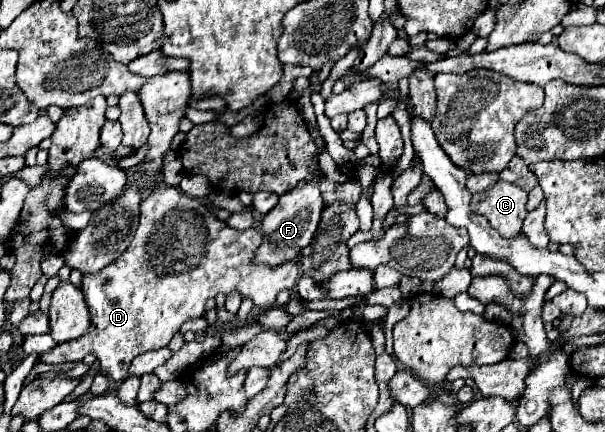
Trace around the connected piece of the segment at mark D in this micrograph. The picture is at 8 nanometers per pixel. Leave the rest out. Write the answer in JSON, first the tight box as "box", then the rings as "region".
{"box":[40,183,300,381],"region":[[[160,183],[140,203],[140,223],[132,245],[114,265],[82,277],[82,293],[92,317],[90,331],[74,341],[58,343],[40,359],[44,363],[64,363],[82,361],[94,353],[110,379],[124,381],[134,357],[166,347],[180,325],[200,317],[206,301],[216,295],[236,291],[242,299],[252,299],[258,309],[270,309],[280,291],[294,289],[300,279],[300,267],[286,263],[272,269],[250,263],[260,243],[262,233],[258,229],[232,229],[200,199]]]}

